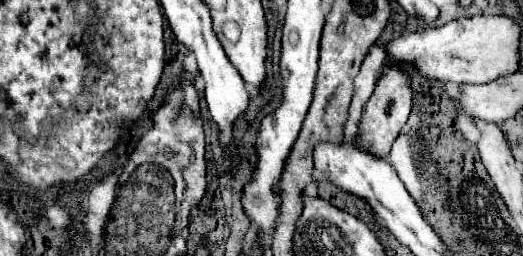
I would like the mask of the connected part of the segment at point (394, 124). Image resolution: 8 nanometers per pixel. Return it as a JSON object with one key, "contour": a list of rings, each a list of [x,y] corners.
{"contour":[[[387,67],[383,77],[377,81],[377,87],[375,87],[371,99],[367,101],[365,113],[361,117],[361,135],[359,135],[357,143],[361,147],[365,147],[369,153],[373,153],[377,157],[385,157],[389,153],[393,141],[397,139],[399,131],[407,123],[409,113],[411,113],[409,79],[407,79],[407,75],[403,71],[399,71],[395,67]]]}

